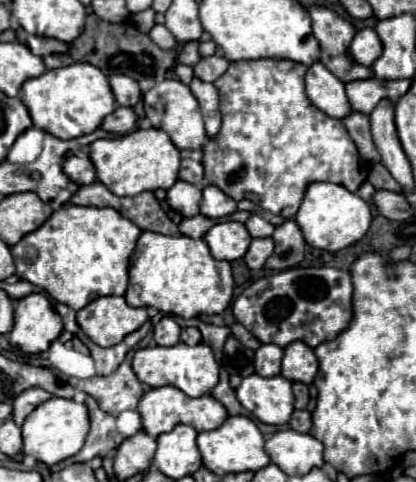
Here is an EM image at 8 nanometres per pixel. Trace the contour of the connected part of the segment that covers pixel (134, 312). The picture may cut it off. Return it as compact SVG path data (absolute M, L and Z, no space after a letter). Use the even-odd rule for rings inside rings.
M101 296L77 312L77 324L99 346L115 346L147 322L145 308L127 306L123 296Z

